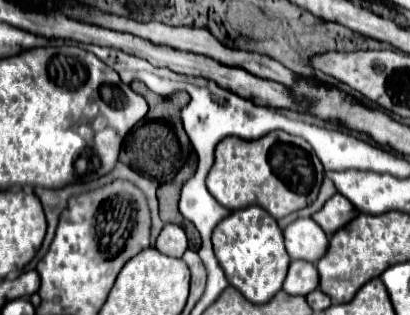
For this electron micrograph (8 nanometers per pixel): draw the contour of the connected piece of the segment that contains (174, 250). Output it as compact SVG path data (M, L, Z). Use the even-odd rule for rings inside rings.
M174 223L164 225L162 233L156 239L156 249L164 255L170 255L170 257L182 257L186 247L188 247L188 239L186 239L184 229Z

